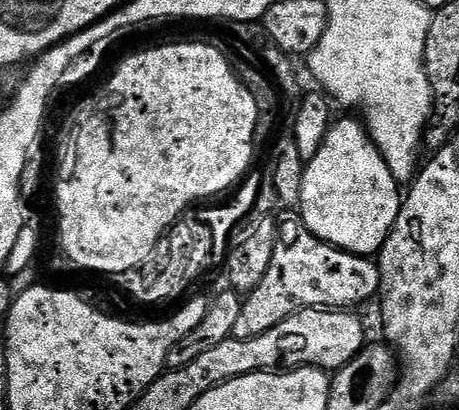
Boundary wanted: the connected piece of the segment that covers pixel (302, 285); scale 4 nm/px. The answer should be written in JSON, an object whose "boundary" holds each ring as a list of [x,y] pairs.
{"boundary":[[[302,218],[287,219],[278,224],[279,238],[275,240],[273,261],[269,261],[269,269],[265,269],[265,277],[261,277],[261,285],[246,292],[243,308],[237,320],[234,338],[248,339],[261,337],[261,333],[269,333],[273,325],[281,325],[293,313],[304,311],[310,307],[320,309],[359,309],[362,303],[367,303],[379,294],[379,265],[374,258],[365,255],[354,255],[342,251],[332,243],[326,243],[317,238],[305,226]]]}

